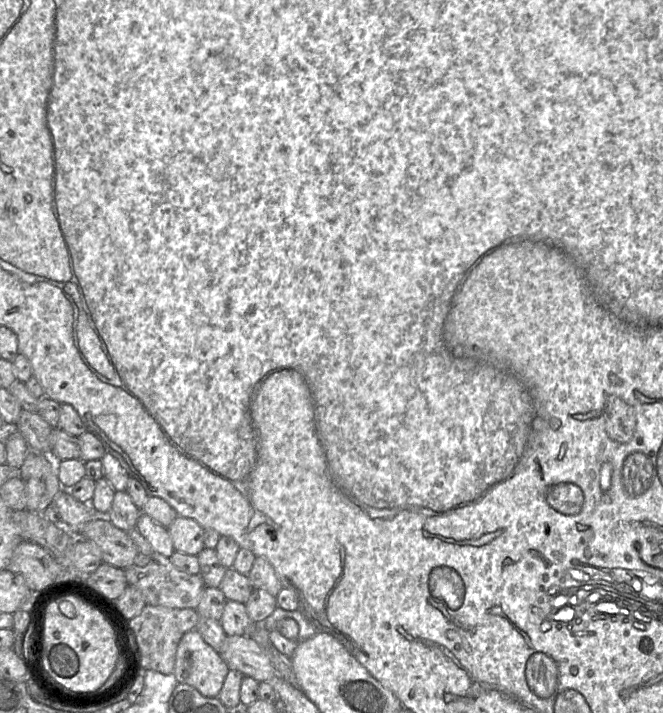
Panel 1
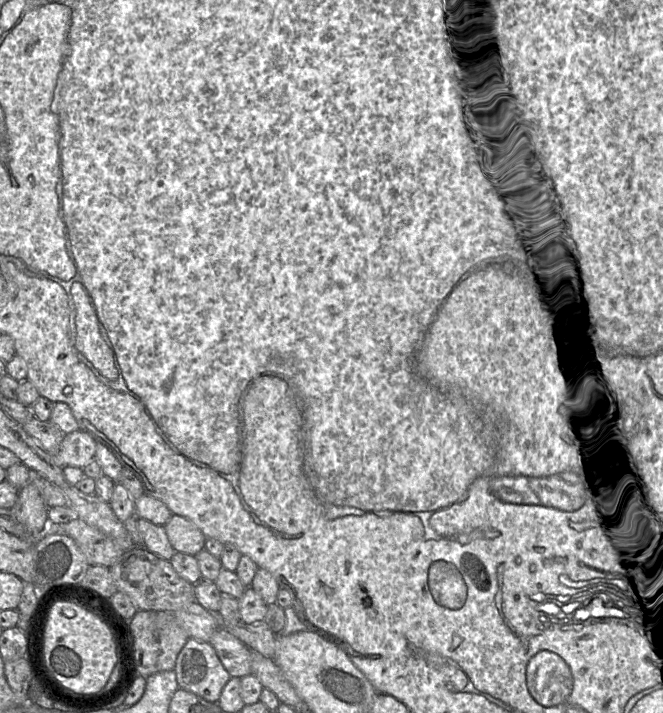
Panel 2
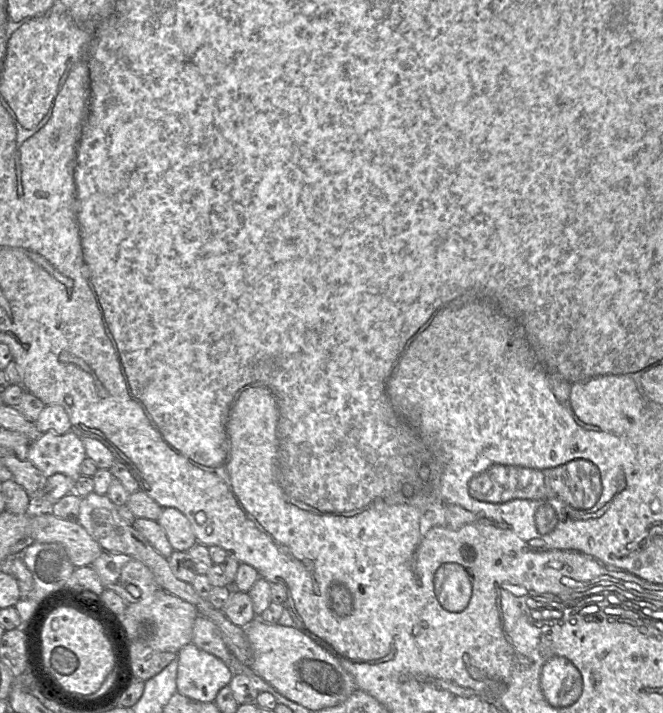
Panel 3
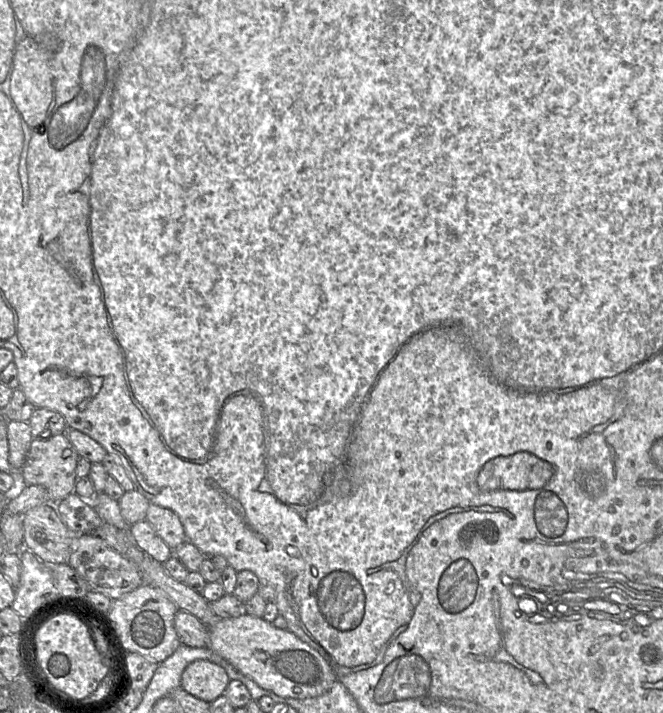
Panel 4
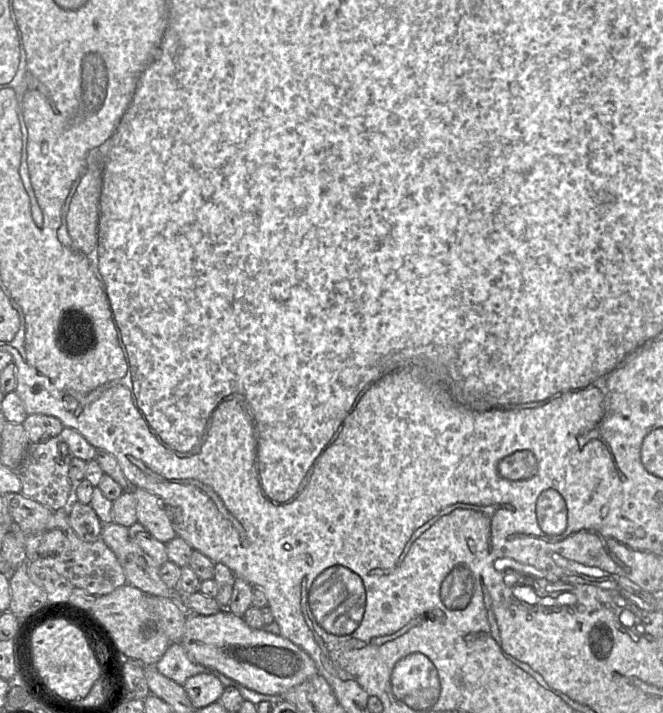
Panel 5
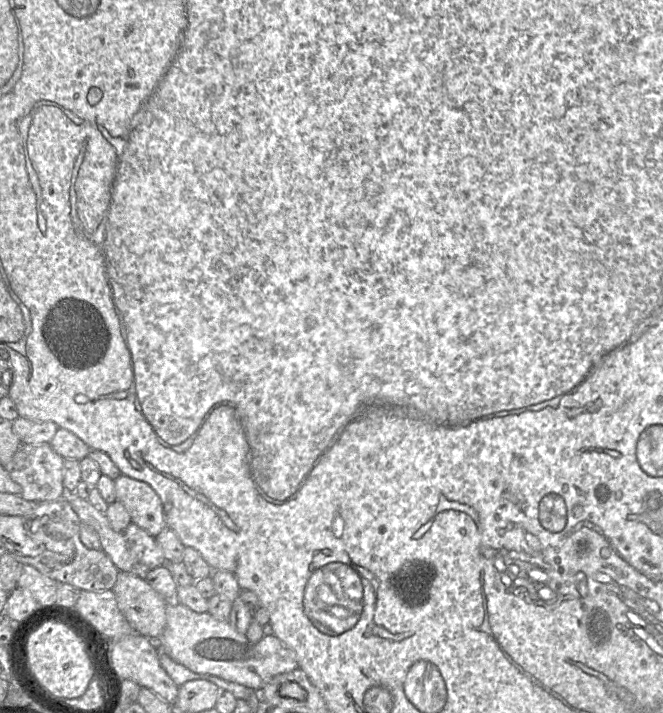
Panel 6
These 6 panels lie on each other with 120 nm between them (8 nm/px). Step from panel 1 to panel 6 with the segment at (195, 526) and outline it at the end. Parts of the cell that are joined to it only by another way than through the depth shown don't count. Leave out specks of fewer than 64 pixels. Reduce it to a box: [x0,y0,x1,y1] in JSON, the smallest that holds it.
[115,474,166,537]

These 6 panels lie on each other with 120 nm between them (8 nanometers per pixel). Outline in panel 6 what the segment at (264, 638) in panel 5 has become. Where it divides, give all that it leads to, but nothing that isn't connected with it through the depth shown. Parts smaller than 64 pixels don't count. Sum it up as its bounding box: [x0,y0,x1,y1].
[154,601,298,690]

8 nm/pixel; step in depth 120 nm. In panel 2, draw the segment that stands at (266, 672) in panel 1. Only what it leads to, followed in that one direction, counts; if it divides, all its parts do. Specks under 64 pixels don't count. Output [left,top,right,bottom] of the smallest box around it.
[209,628,252,677]

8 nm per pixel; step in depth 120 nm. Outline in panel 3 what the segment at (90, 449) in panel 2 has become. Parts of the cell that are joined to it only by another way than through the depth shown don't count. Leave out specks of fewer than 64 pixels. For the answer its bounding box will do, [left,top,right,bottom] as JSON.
[28,429,86,479]

